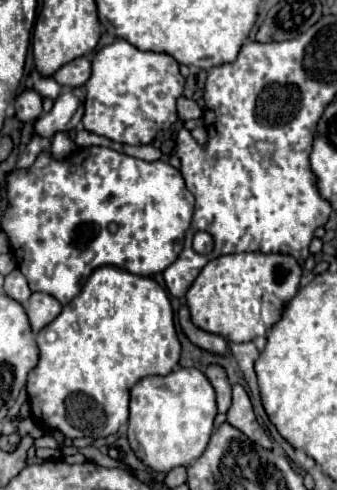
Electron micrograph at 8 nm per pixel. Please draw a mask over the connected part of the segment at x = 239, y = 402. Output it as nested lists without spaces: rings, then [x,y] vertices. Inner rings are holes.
[[[239,384],[233,386],[233,402],[231,402],[231,408],[227,412],[227,422],[233,428],[241,430],[249,440],[261,444],[267,450],[271,448],[271,440],[263,432],[263,428],[257,424],[255,414],[253,414],[253,406],[249,402],[249,396],[247,396],[245,388],[239,386]]]

